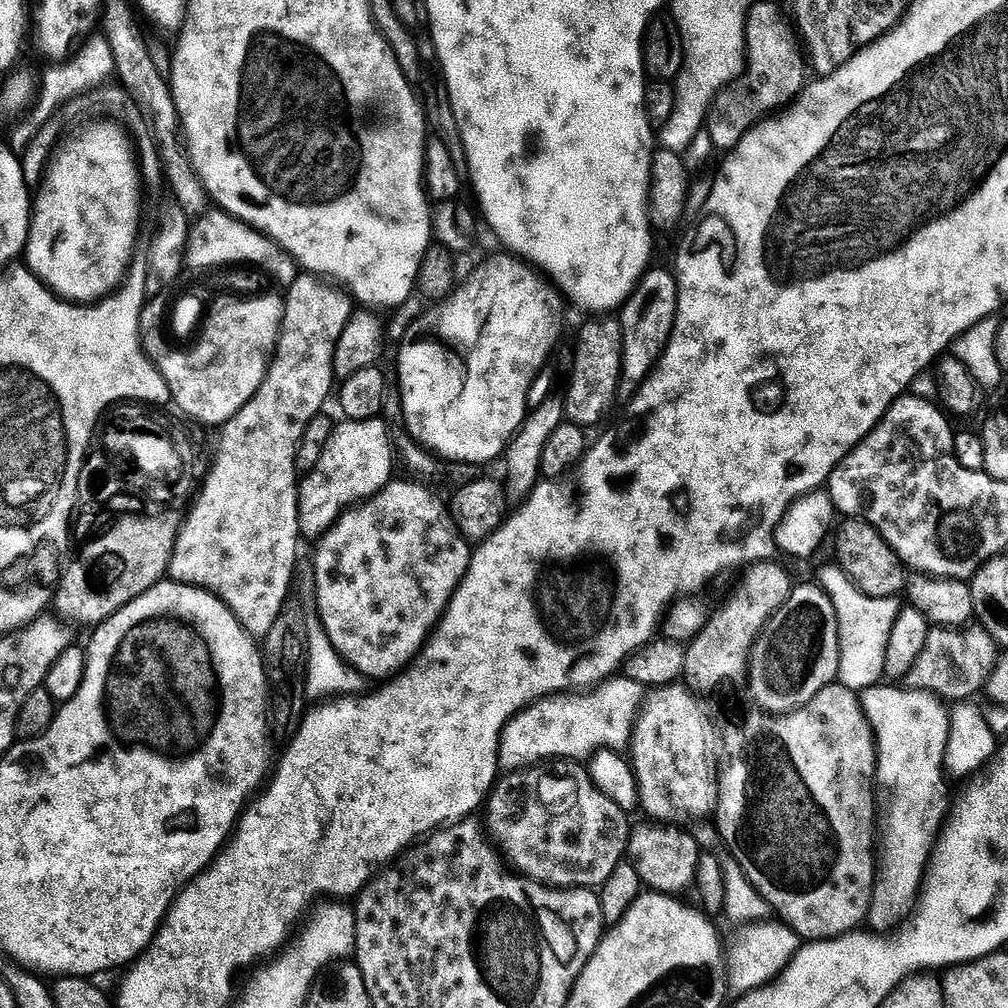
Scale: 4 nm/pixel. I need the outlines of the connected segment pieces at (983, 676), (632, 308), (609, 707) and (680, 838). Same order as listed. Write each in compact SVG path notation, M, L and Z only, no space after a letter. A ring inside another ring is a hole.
M947 628L929 629L926 646L923 647L918 662L914 664L916 672L920 672L920 664L924 664L924 672L916 676L916 672L910 670L912 684L916 684L917 692L929 692L946 702L964 702L973 699L972 696L987 685L998 659L997 651L988 646L988 649L979 652L964 637L958 635L962 634L955 634Z
M649 267L642 279L636 283L636 289L622 305L618 319L624 330L622 345L622 376L625 381L640 382L660 363L664 347L674 330L678 314L678 282L675 271ZM624 312L624 313L623 313Z
M613 678L587 694L576 695L580 696L557 694L537 701L511 720L500 739L500 767L505 773L553 758L584 762L601 748L624 750L631 745L632 727L646 695L644 685L627 678Z
M648 826L652 828L633 827L628 842L630 863L640 875L640 883L645 889L679 897L680 892L688 892L692 883L697 883L702 872L702 845L695 835L676 826Z

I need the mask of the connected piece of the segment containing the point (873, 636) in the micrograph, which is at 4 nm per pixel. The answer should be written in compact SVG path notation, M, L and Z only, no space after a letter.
M839 566L824 568L818 577L824 593L834 602L840 635L840 674L838 683L857 694L875 688L885 679L886 646L890 646L890 630L894 630L896 615L902 604L899 599L870 598L854 586L854 582Z

